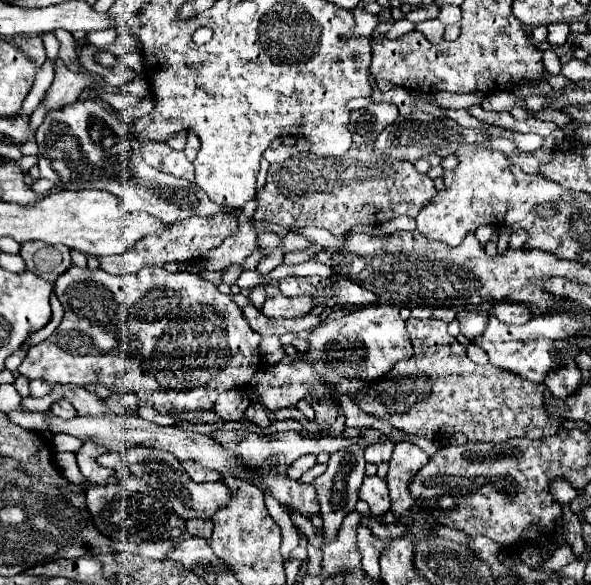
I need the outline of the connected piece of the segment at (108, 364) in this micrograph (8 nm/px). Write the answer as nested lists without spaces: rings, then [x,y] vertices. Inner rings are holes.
[[[72,265],[64,275],[58,277],[54,291],[64,307],[64,319],[58,325],[58,329],[42,343],[30,347],[30,351],[26,353],[22,365],[18,367],[20,375],[28,377],[28,379],[42,379],[46,383],[74,383],[74,385],[90,385],[90,383],[98,383],[108,387],[112,393],[132,393],[136,395],[140,401],[144,401],[146,405],[152,405],[158,413],[162,415],[170,415],[174,411],[208,411],[214,407],[214,401],[220,393],[224,391],[232,391],[232,389],[246,389],[250,385],[250,379],[254,377],[254,373],[258,371],[260,365],[260,351],[258,345],[262,341],[262,335],[258,335],[256,331],[250,329],[248,321],[244,319],[240,307],[230,299],[230,295],[222,295],[216,285],[212,285],[210,281],[194,275],[194,273],[168,273],[162,267],[142,267],[138,273],[128,273],[128,275],[110,275],[102,269],[80,269],[76,265]]]

